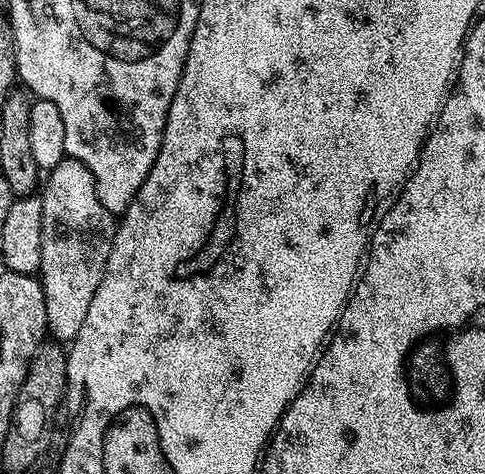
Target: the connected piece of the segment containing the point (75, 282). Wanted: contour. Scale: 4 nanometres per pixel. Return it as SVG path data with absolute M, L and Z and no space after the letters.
M71 156L63 157L62 162L56 164L54 169L49 171L47 180L45 179L44 188L46 184L46 191L41 191L40 197L42 199L42 215L44 216L44 224L42 225L42 268L40 271L40 281L42 284L42 291L44 292L44 308L46 309L46 328L51 339L57 340L62 344L69 344L73 342L76 332L80 332L80 328L84 325L84 316L88 316L88 304L92 304L92 296L96 296L96 288L100 288L100 280L106 271L108 264L108 256L112 252L112 240L114 239L114 232L116 229L115 215L110 213L108 208L104 208L104 204L100 200L100 196L96 192L96 184L94 183L94 173L86 166L85 161L78 162Z

